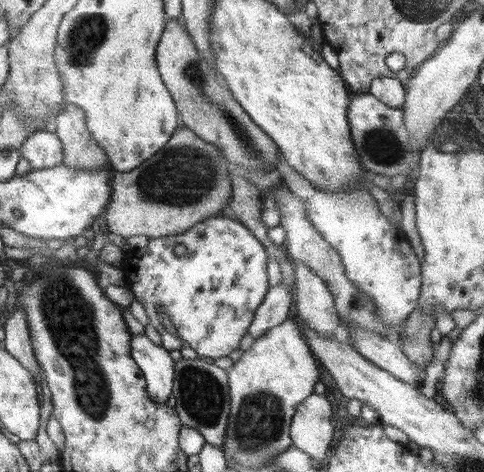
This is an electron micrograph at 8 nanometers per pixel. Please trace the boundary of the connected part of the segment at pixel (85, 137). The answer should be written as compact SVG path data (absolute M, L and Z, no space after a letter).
M65 103L54 120L57 125L55 134L63 145L63 165L73 170L112 170L105 151L91 136L81 108Z

